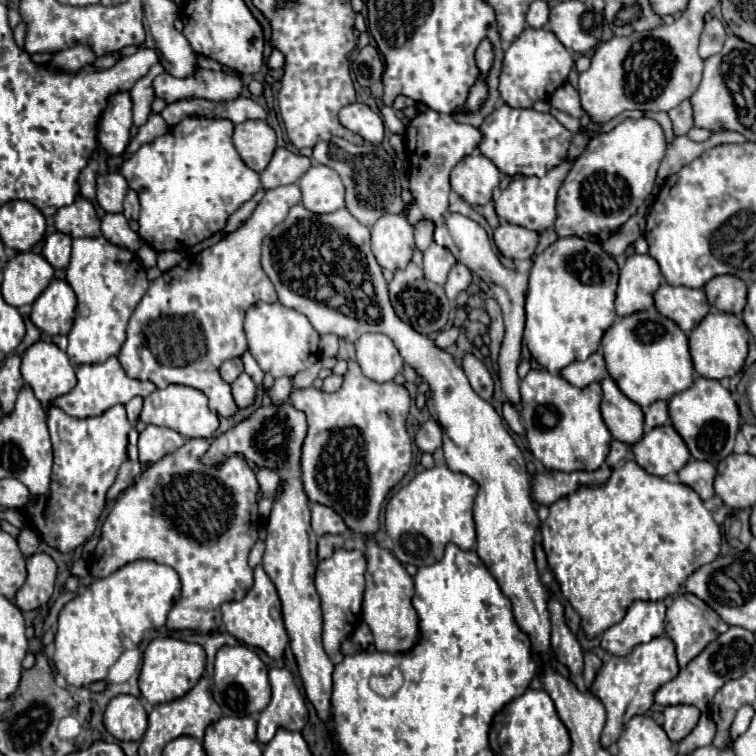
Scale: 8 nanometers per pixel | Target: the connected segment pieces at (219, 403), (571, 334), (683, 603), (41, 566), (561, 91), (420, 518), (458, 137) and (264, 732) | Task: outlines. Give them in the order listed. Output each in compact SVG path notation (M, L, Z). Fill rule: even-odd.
M296 184L268 190L260 200L260 204L256 206L254 214L236 232L226 234L220 242L206 248L206 256L198 254L198 256L192 256L192 260L186 258L182 264L174 266L172 270L164 272L160 278L150 282L148 292L144 294L144 298L138 302L136 310L130 316L130 322L126 328L126 342L118 352L118 360L130 378L150 380L158 388L164 388L170 384L196 388L208 396L210 410L222 418L230 418L238 412L238 406L232 398L232 388L220 376L220 366L230 358L242 356L248 348L244 328L242 328L246 310L256 302L278 302L276 290L260 266L260 242L264 240L264 236L268 236L268 230L280 224L286 218L288 210L298 202L300 202L300 188Z
M578 236L558 238L532 260L522 340L540 366L558 374L570 362L584 360L594 354L600 346L602 334L616 320L614 300L620 268L600 242L590 242Z
M690 592L674 596L672 604L666 610L666 634L672 638L672 642L676 646L676 656L678 656L680 668L684 668L696 654L700 654L712 640L716 640L726 630L728 630L728 624L710 606L706 606L700 598L696 598Z
M32 554L30 558L26 558L26 568L28 578L14 598L14 604L22 612L44 606L50 600L56 582L56 562L48 554Z
M566 82L564 86L560 86L560 88L552 94L550 106L552 106L552 108L558 108L558 110L574 116L574 118L582 118L582 116L584 116L584 108L580 106L580 96L578 96L578 92L576 92L568 82Z
M434 466L422 470L414 480L400 488L386 506L386 532L392 540L392 554L402 564L430 566L444 556L448 542L454 542L462 550L472 550L476 544L476 528L472 520L472 502L478 492L478 484L460 472L452 472L448 466Z
M428 110L416 118L410 120L406 128L406 150L410 150L410 192L414 200L408 204L406 220L416 226L420 220L440 222L448 212L448 196L450 196L450 170L468 154L472 154L482 134L478 128L460 124L454 120L452 114L440 114L434 110Z
M271 668L268 671L271 686L270 704L258 716L256 740L268 744L278 728L302 730L308 722L306 702L286 668Z

